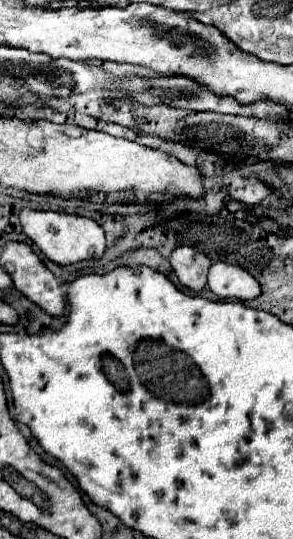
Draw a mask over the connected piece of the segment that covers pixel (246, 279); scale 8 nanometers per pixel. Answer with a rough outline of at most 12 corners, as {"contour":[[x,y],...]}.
{"contour":[[216,261],[208,289],[222,299],[254,299],[260,283],[242,267]]}

